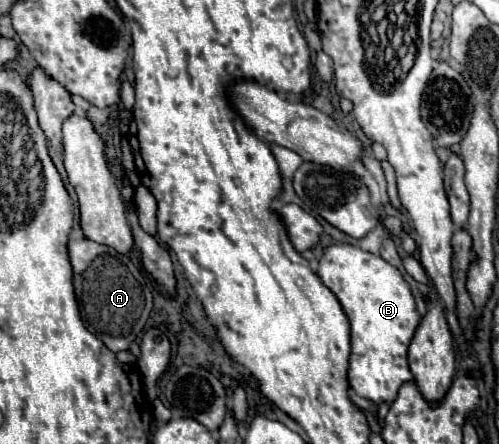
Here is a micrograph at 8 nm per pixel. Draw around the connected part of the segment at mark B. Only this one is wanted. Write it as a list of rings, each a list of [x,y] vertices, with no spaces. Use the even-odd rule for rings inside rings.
[[[334,243],[324,249],[318,263],[318,277],[338,297],[346,317],[350,319],[350,387],[360,397],[374,403],[392,403],[400,385],[412,379],[406,353],[420,323],[408,283],[402,273],[380,255],[368,253],[350,243]]]

